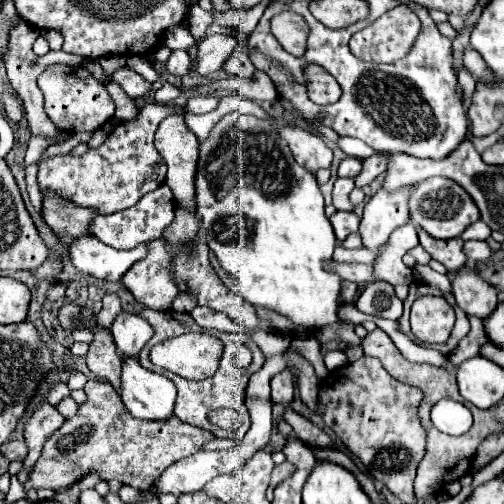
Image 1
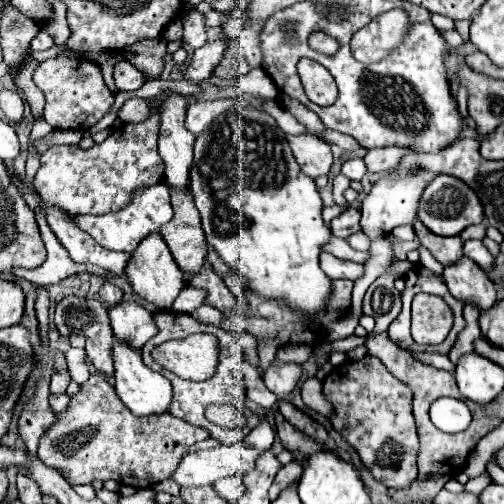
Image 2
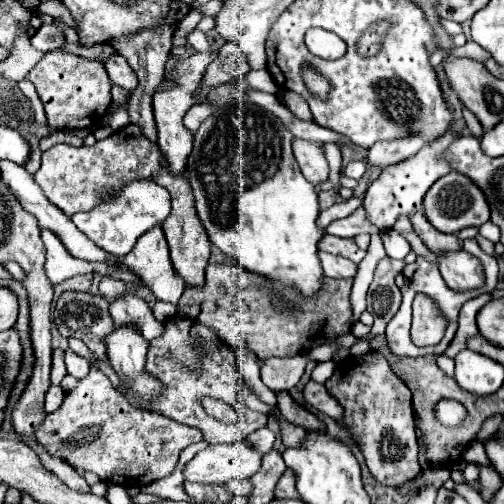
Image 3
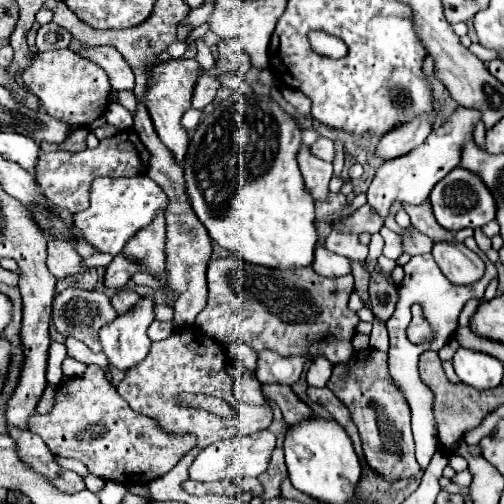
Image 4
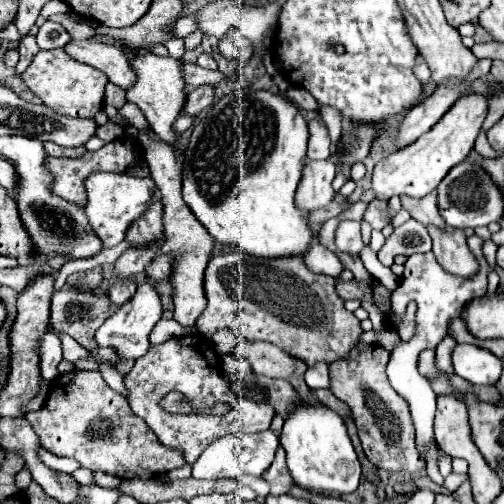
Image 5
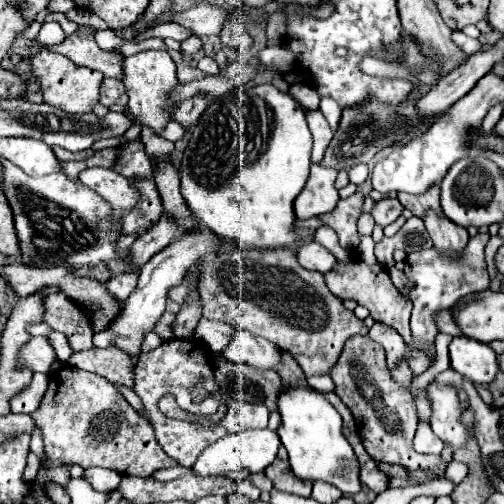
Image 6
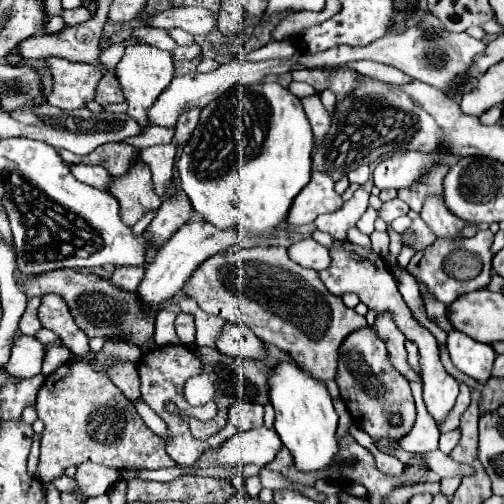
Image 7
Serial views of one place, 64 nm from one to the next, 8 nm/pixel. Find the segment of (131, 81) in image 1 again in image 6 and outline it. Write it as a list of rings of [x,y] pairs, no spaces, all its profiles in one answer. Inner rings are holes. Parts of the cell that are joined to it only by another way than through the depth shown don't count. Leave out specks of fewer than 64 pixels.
[[[82,26],[76,34],[68,36],[62,44],[54,46],[54,52],[60,52],[64,56],[68,56],[74,64],[92,68],[92,70],[100,70],[106,78],[116,78],[122,80],[124,78],[124,56],[120,52],[114,50],[102,50],[94,36],[88,34],[94,28]]]

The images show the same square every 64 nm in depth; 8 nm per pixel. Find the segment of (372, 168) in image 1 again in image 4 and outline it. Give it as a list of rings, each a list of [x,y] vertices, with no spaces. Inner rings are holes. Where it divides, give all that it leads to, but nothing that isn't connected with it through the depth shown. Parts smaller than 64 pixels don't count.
[[[432,118],[412,120],[412,124],[404,124],[404,128],[396,128],[396,132],[390,132],[388,136],[384,136],[374,156],[380,158],[382,162],[404,156],[414,148],[418,148],[430,132],[432,132]]]

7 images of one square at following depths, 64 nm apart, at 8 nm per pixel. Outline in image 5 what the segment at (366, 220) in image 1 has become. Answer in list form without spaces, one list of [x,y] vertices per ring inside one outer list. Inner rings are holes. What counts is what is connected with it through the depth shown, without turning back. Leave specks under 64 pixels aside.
[[[464,96],[464,100],[458,98],[454,106],[440,118],[440,122],[432,126],[432,132],[428,132],[428,136],[422,136],[420,140],[416,140],[416,144],[392,152],[388,158],[378,162],[372,176],[372,190],[376,194],[376,200],[388,202],[392,196],[424,198],[426,194],[430,194],[450,172],[450,168],[464,162],[470,154],[478,130],[482,128],[486,110],[488,106],[484,96]]]

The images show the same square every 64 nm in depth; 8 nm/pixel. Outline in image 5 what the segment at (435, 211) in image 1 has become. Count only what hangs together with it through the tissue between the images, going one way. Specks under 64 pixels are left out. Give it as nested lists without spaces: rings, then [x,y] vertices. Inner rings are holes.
[[[464,160],[452,168],[448,176],[438,184],[438,210],[450,228],[488,226],[490,222],[500,220],[500,192],[496,192],[496,186],[492,180],[488,180],[488,174],[480,166],[472,164],[472,160]]]

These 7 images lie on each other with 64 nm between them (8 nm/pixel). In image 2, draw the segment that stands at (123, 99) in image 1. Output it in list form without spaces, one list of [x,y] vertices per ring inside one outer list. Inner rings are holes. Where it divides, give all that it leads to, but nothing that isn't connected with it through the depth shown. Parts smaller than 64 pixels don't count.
[[[130,98],[118,110],[118,120],[122,120],[122,122],[140,122],[140,120],[144,120],[144,116],[148,116],[150,108],[152,106],[144,98]]]

